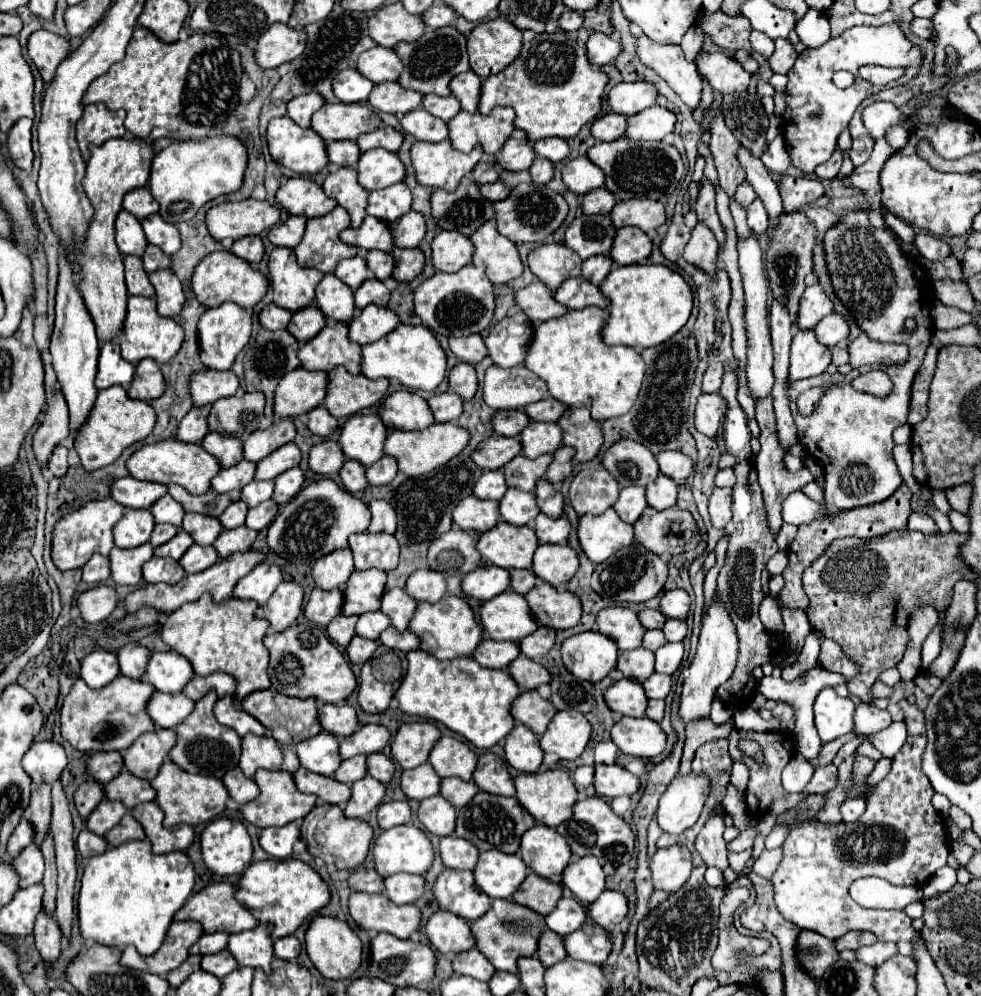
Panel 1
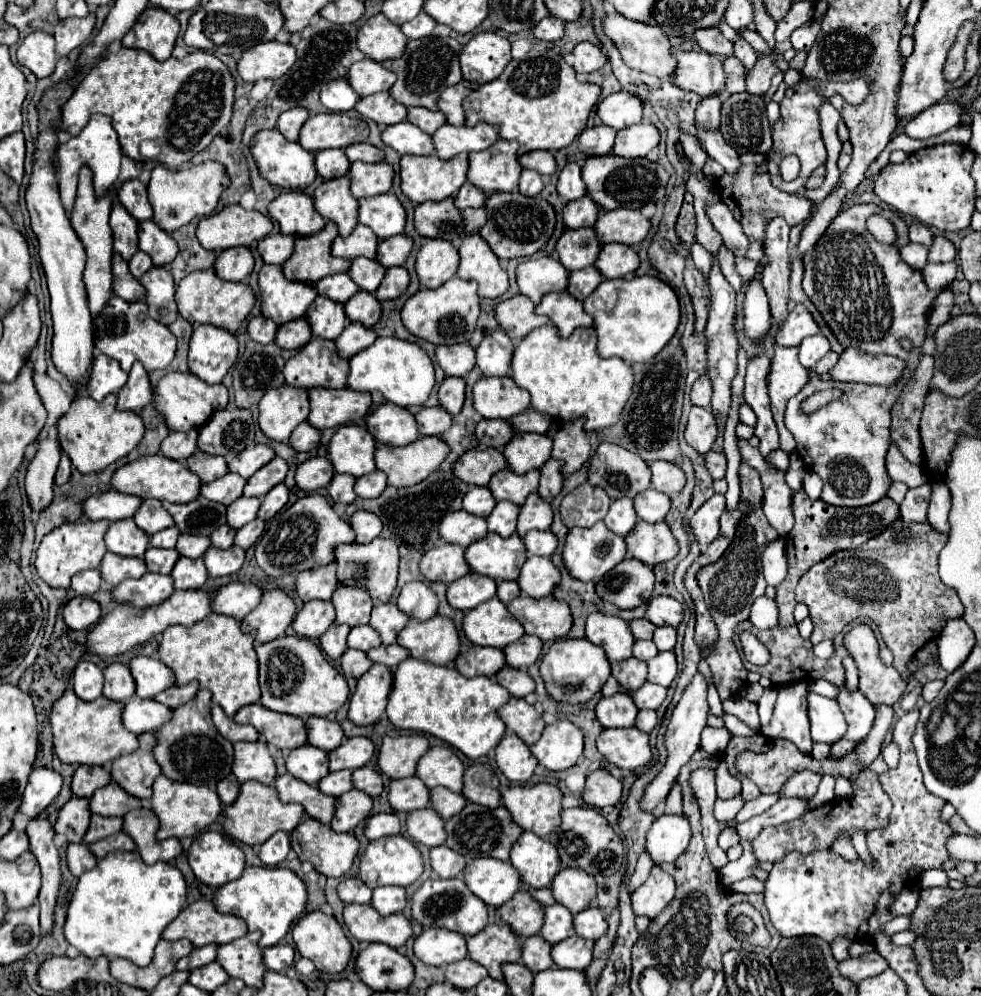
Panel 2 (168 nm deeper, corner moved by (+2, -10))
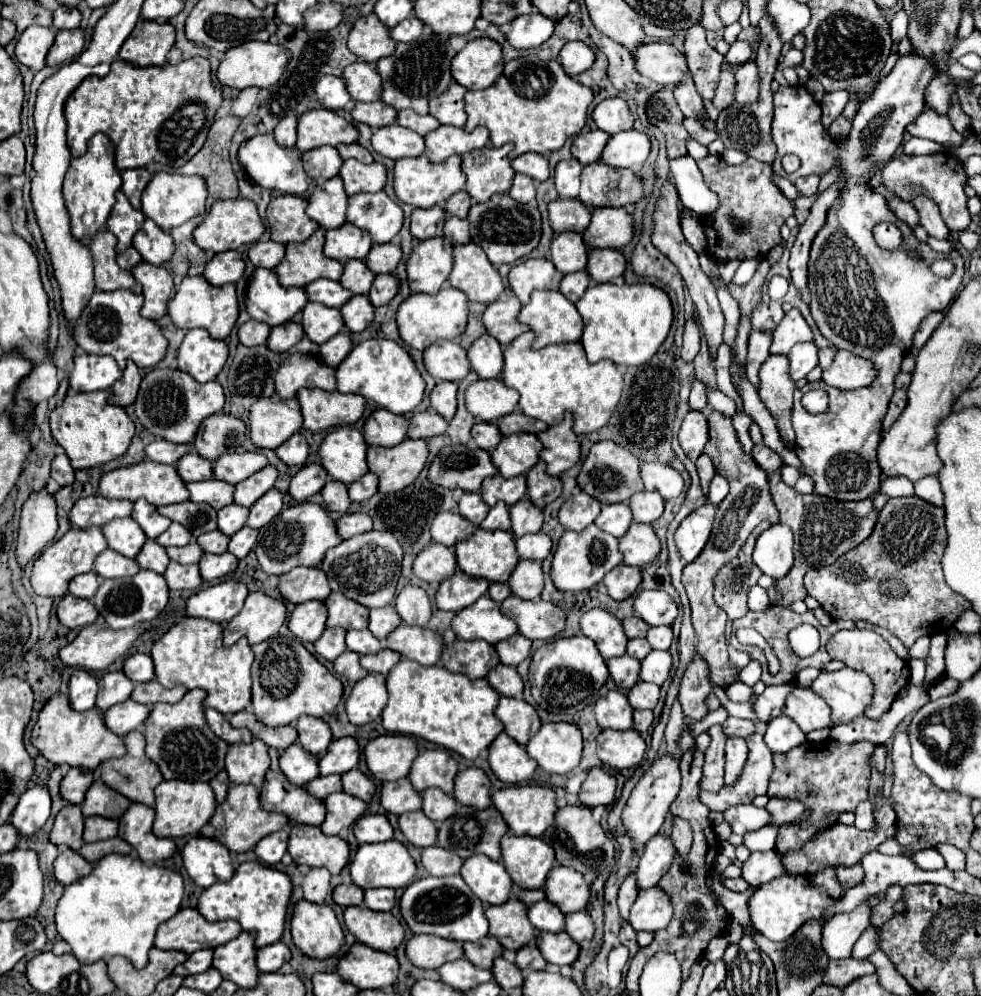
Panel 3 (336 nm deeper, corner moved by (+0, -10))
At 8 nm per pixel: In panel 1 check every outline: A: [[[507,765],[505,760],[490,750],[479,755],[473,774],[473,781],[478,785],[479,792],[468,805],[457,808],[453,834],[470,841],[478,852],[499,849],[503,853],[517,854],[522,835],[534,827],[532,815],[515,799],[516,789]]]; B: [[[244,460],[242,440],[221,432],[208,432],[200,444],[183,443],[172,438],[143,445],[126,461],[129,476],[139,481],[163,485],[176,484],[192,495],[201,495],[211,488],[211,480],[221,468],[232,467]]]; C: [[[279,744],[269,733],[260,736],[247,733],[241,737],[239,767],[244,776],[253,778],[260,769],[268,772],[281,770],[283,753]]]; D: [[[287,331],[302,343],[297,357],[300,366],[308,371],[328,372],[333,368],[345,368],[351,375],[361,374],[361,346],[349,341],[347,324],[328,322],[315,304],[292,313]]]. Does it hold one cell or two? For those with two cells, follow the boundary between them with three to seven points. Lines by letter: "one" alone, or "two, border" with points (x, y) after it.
A: two, border (479, 790), (501, 796), (514, 797)
B: two, border (200, 444), (210, 455), (221, 467)
C: one
D: two, border (328, 323), (312, 338), (302, 343)

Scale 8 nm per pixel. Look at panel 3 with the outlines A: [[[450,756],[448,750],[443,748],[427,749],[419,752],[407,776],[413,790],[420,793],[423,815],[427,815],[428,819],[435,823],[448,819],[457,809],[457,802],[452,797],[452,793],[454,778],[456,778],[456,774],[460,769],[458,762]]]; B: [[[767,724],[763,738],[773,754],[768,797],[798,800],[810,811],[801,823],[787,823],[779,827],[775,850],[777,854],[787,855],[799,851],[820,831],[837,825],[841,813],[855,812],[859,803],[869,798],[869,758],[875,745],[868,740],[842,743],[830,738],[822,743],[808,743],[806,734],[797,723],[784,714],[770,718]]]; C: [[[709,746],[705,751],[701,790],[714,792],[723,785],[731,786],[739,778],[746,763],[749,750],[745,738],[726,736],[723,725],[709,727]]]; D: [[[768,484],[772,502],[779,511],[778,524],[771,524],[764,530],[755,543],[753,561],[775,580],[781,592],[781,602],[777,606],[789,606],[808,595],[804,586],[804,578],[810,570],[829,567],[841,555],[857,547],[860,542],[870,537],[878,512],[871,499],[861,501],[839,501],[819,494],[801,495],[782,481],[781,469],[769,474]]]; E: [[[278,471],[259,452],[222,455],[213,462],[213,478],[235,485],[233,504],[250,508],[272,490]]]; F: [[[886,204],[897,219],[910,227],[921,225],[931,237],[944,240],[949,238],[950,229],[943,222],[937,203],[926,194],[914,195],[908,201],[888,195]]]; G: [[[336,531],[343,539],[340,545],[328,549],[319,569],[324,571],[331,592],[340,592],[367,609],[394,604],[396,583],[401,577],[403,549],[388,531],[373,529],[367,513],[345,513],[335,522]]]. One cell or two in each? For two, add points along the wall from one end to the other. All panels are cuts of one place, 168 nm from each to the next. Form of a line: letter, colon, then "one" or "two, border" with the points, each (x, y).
A: two, border (419, 792), (428, 787), (436, 787), (451, 794)
B: two, border (806, 742), (792, 747), (784, 753), (773, 754)
C: two, border (729, 738), (724, 744), (725, 783)
D: two, border (778, 522), (786, 524), (792, 533), (793, 562), (787, 573), (775, 581)
E: two, border (268, 465), (243, 478), (235, 486)
F: two, border (907, 201), (915, 208), (919, 224)
G: two, border (372, 528), (357, 534), (343, 540)

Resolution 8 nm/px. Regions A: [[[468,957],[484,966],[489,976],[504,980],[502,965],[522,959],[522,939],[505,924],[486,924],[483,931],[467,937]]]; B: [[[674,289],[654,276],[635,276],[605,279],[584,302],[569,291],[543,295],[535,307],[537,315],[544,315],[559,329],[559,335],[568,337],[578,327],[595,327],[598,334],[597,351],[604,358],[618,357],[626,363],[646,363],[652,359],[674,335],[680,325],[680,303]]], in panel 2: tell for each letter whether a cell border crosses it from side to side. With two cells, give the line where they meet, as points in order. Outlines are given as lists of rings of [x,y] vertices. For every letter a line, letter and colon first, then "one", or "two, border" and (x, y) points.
A: one
B: two, border (583, 302), (583, 309), (593, 319), (593, 325)

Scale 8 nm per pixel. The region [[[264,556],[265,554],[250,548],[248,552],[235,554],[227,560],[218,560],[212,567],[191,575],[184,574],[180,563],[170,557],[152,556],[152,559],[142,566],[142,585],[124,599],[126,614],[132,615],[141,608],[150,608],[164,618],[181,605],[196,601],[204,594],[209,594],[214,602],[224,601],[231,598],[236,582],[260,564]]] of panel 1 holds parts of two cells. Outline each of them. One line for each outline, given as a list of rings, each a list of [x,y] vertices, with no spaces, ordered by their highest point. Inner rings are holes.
[[[250,548],[248,552],[235,554],[227,558],[227,560],[218,560],[216,564],[212,565],[212,567],[208,567],[208,569],[203,572],[191,575],[185,574],[184,577],[182,577],[182,580],[176,584],[142,583],[142,585],[139,585],[138,589],[132,591],[128,594],[128,597],[124,599],[126,614],[132,615],[141,608],[150,608],[153,611],[157,611],[157,613],[161,614],[164,618],[176,611],[177,608],[180,608],[181,605],[196,601],[204,594],[209,594],[214,602],[224,601],[231,598],[236,582],[244,577],[244,575],[250,573],[256,565],[260,564],[260,562],[263,561],[264,556],[265,554]]]
[[[152,556],[152,559],[142,566],[141,572],[142,583],[145,584],[176,584],[185,575],[178,561],[170,557],[156,556]]]

